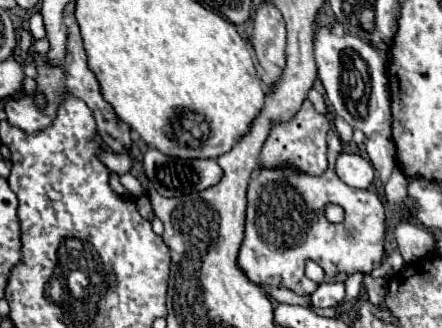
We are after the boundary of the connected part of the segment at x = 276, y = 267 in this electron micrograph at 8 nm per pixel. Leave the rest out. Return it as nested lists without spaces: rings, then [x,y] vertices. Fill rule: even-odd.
[[[330,134],[328,142],[328,168],[320,176],[312,176],[306,172],[300,172],[296,168],[278,166],[278,168],[258,168],[258,174],[252,178],[248,186],[248,210],[246,210],[246,236],[238,252],[238,268],[246,274],[250,282],[256,286],[274,286],[274,288],[288,288],[296,294],[310,296],[318,284],[308,280],[304,274],[304,262],[310,258],[316,264],[320,264],[326,272],[326,282],[344,282],[348,276],[362,272],[370,274],[376,264],[384,258],[384,232],[386,232],[386,212],[380,202],[380,198],[370,190],[360,190],[344,184],[336,170],[334,162],[342,150],[342,142],[338,134]],[[336,204],[344,208],[344,222],[334,224],[326,220],[326,206]],[[348,230],[354,232],[354,236],[348,234]]]

